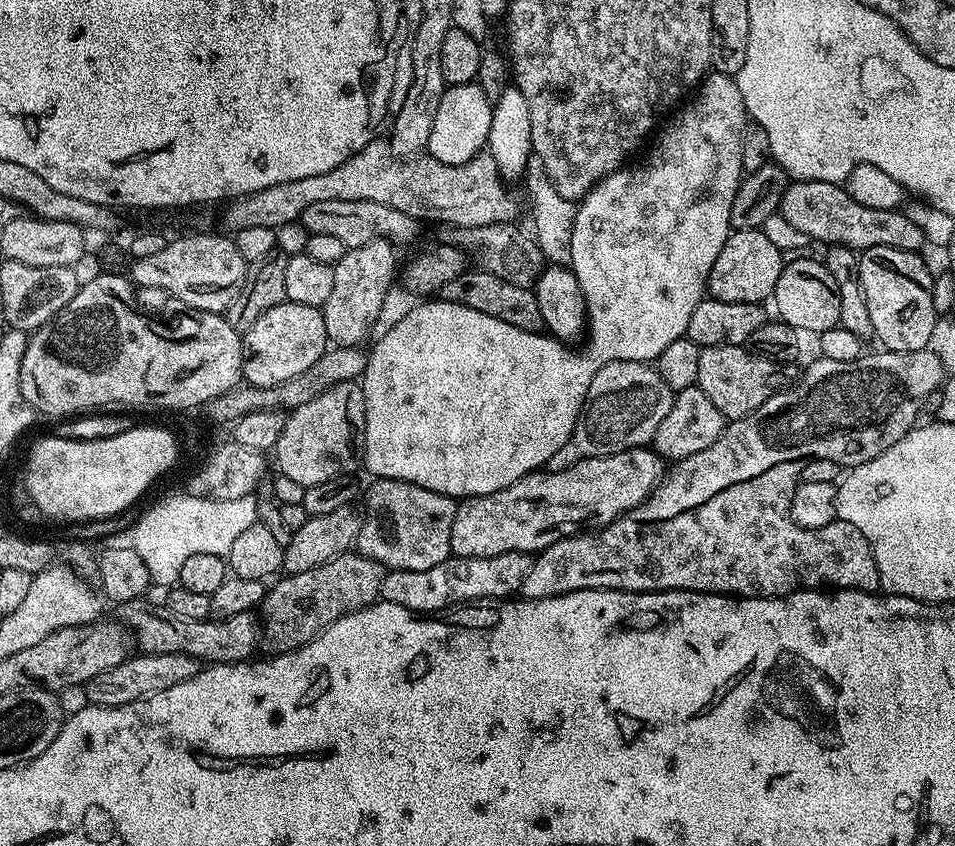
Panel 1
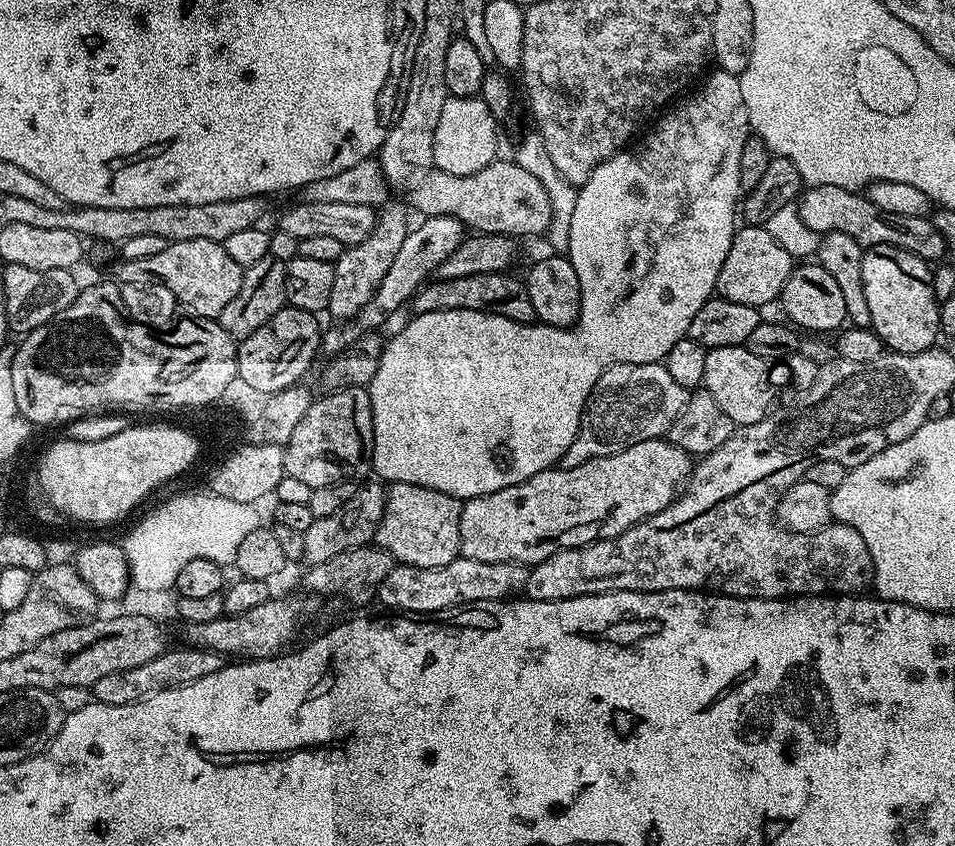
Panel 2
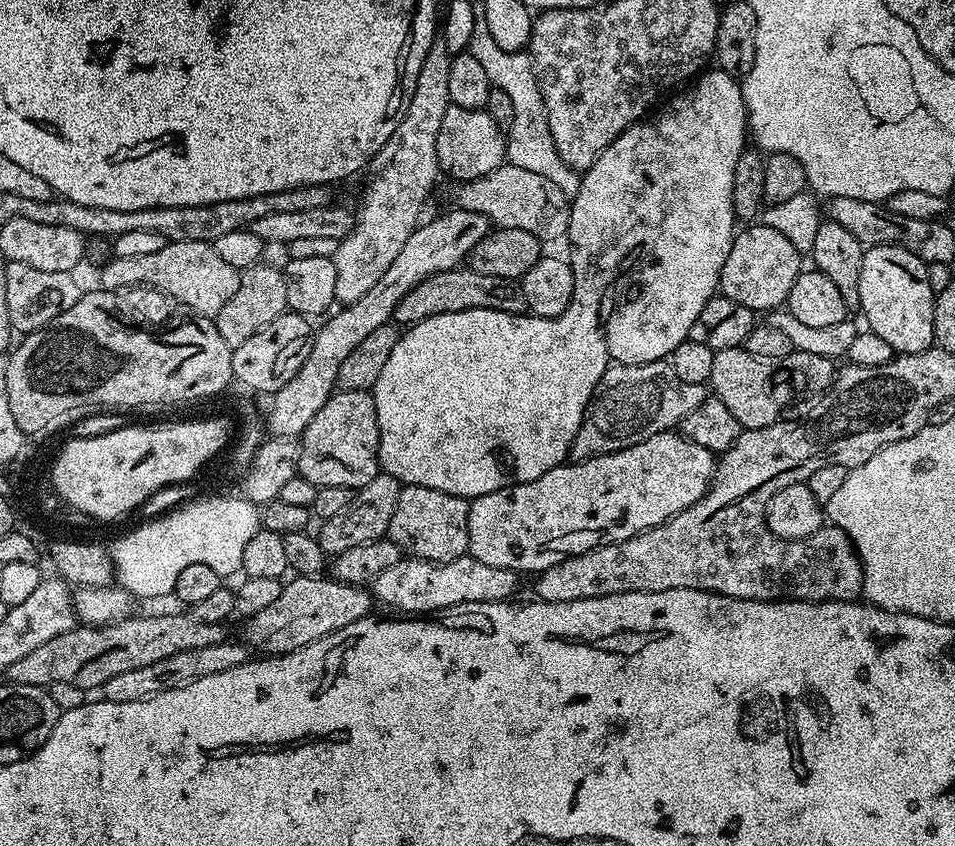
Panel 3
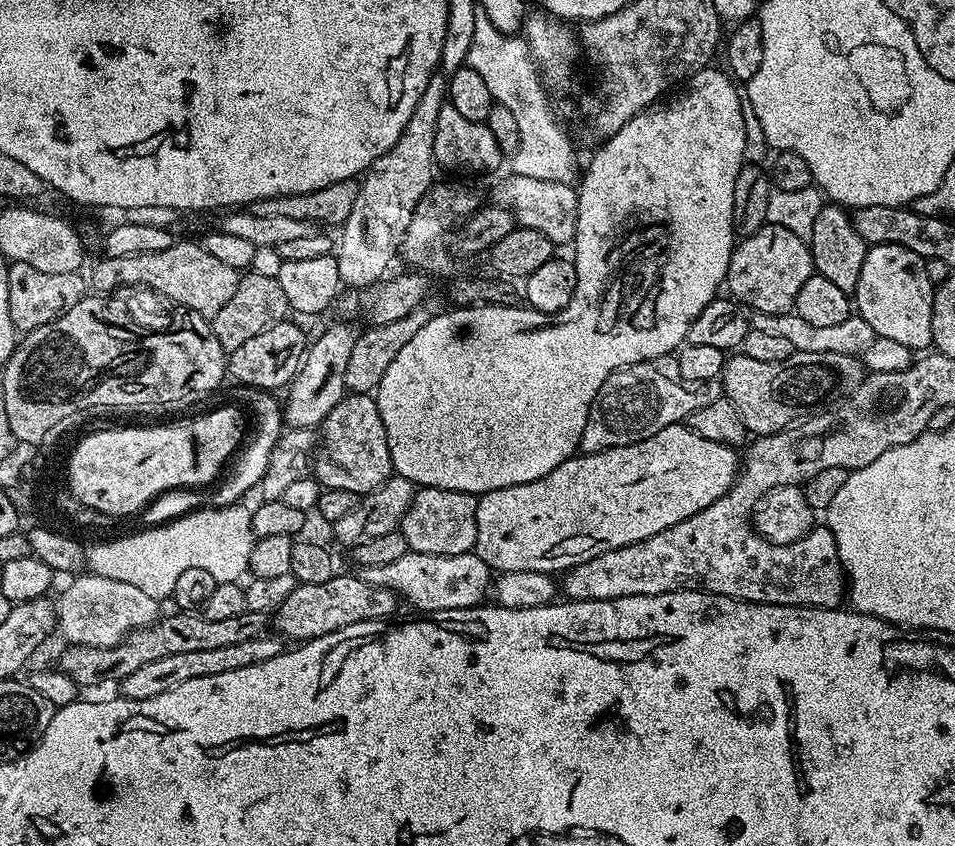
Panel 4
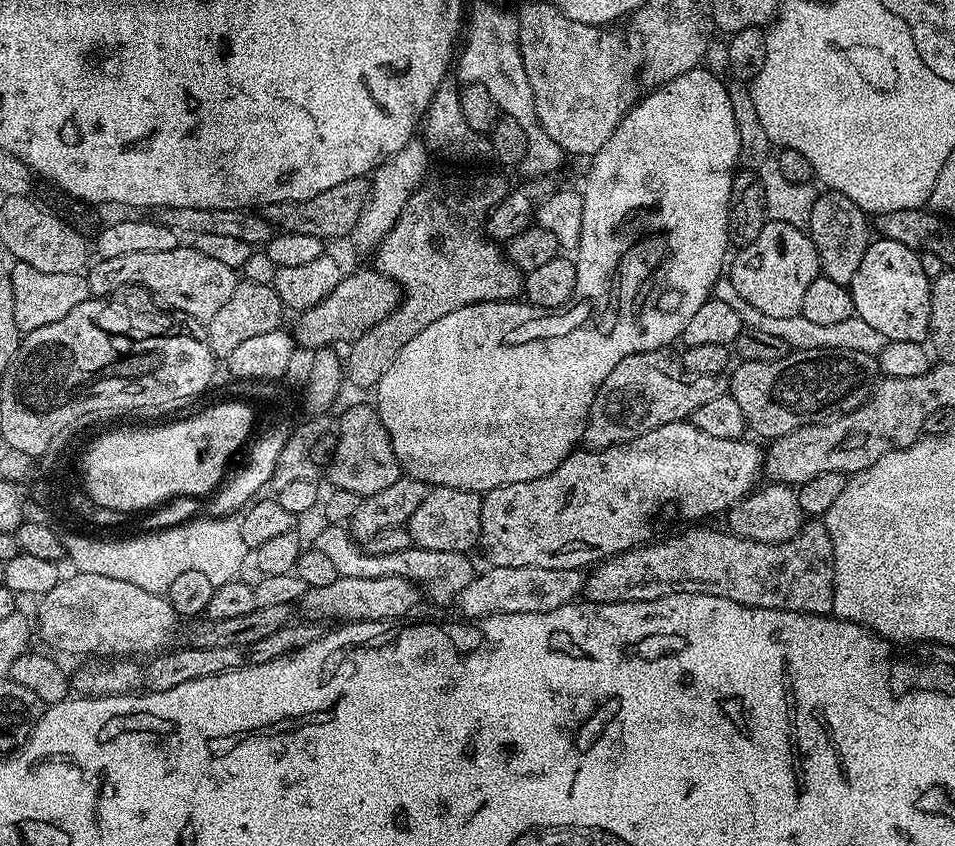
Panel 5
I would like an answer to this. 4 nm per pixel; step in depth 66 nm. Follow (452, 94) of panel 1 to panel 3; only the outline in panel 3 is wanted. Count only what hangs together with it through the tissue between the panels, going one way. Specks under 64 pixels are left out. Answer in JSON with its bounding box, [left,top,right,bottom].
[435,104,507,182]

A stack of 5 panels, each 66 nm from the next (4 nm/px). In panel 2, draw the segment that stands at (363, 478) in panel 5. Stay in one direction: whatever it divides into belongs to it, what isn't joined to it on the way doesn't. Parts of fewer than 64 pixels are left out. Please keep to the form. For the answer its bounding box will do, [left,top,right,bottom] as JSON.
[283,387,374,489]

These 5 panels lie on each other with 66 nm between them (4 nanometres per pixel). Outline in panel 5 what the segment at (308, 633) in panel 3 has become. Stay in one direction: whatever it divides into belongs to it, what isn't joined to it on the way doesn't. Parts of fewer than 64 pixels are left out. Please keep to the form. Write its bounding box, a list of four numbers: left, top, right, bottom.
[298,576,422,622]

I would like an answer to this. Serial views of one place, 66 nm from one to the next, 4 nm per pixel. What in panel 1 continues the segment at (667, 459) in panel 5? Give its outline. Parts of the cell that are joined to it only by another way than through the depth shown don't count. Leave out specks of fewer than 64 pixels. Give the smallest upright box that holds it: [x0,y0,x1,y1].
[450,446,665,558]

